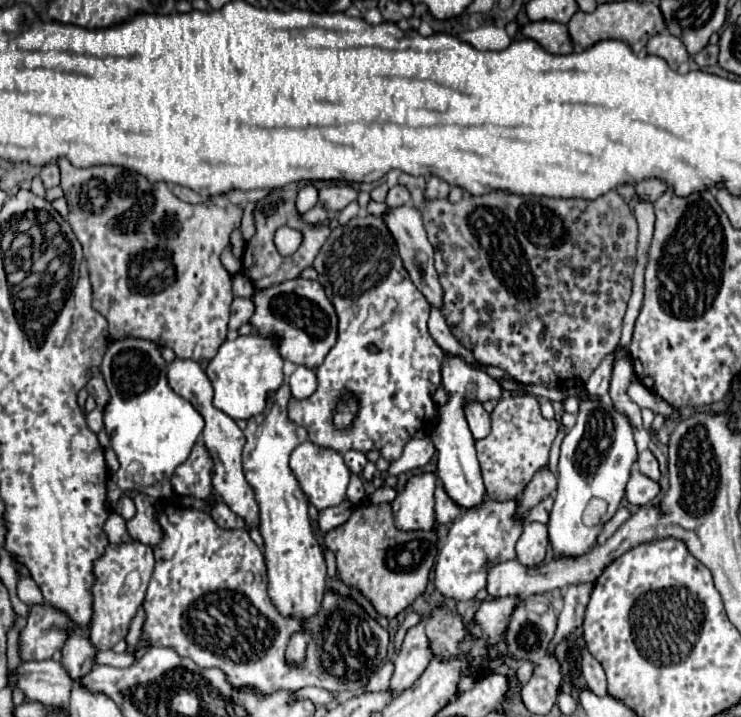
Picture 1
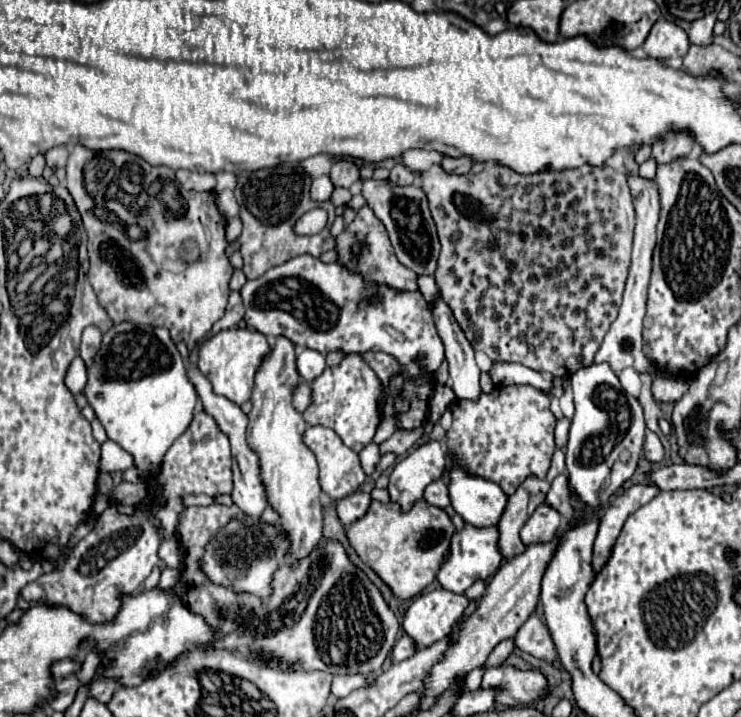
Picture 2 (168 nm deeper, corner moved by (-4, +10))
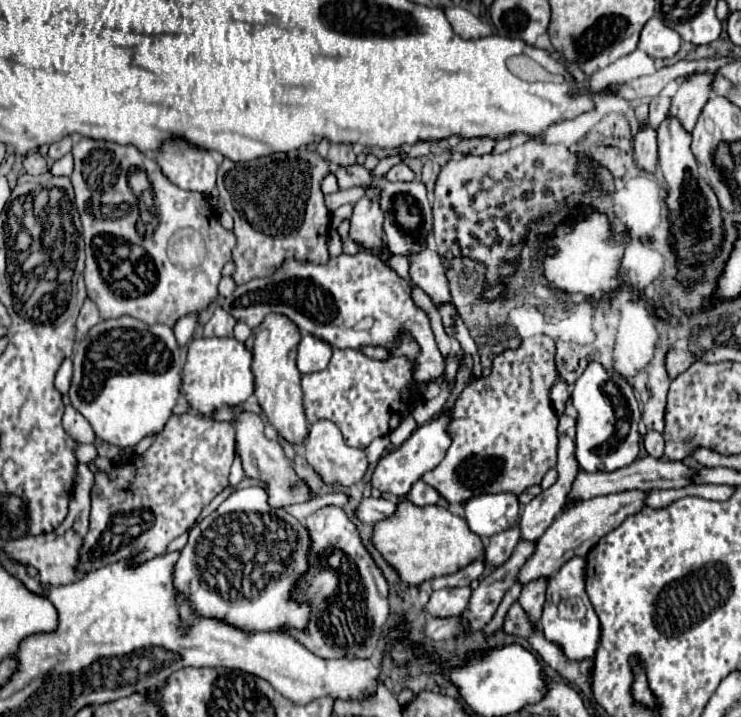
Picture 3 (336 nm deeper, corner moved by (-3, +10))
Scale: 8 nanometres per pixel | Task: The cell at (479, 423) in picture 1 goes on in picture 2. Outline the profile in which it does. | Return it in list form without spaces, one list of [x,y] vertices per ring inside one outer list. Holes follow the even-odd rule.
[[[441,296],[433,300],[431,306],[435,328],[445,346],[445,358],[449,362],[451,388],[461,400],[477,400],[479,388],[479,366],[475,364],[475,350],[465,338],[461,326],[453,318],[451,308],[443,302]]]

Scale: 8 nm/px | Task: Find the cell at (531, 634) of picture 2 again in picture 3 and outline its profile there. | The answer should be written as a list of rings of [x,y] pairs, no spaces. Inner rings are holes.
[[[536,580],[536,582],[526,584],[518,598],[532,628],[536,628],[536,630],[538,630],[538,620],[542,616],[542,608],[544,608],[544,600],[546,600],[544,594],[546,594],[546,580]]]

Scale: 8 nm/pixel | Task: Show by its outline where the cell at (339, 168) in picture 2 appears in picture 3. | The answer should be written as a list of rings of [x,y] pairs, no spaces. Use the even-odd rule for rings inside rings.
[[[330,144],[328,162],[334,164],[334,166],[348,166],[348,164],[356,164],[356,154],[354,154],[352,146],[346,146],[346,144]]]

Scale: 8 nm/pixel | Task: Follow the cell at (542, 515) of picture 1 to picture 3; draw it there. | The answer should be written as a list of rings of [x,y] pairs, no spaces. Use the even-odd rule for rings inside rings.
[[[652,456],[646,458],[638,458],[636,462],[632,462],[626,468],[620,468],[616,472],[578,472],[576,480],[572,482],[572,490],[568,494],[568,502],[578,504],[578,502],[586,502],[590,498],[596,496],[606,496],[612,492],[624,492],[624,490],[652,490],[652,488],[682,488],[686,484],[690,484],[694,470],[684,466],[682,462],[674,462],[674,460],[656,460]]]

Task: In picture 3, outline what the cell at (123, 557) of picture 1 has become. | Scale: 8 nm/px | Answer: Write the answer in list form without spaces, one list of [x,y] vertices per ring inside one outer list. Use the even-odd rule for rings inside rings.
[[[180,414],[180,416],[172,416],[168,420],[168,424],[164,426],[164,430],[156,436],[154,444],[140,456],[136,456],[132,462],[128,464],[114,464],[112,468],[112,474],[96,474],[96,486],[92,488],[92,512],[90,512],[90,530],[88,534],[84,536],[84,544],[80,546],[80,572],[88,574],[88,572],[94,572],[96,568],[104,568],[104,564],[114,564],[116,560],[132,560],[132,556],[140,556],[140,560],[148,560],[148,556],[160,556],[166,552],[166,546],[182,536],[194,522],[196,518],[200,516],[202,508],[206,504],[210,504],[212,498],[216,498],[226,486],[228,486],[228,474],[230,474],[230,466],[234,462],[234,428],[230,422],[216,422],[212,418],[206,418],[206,416],[200,416],[200,414]]]

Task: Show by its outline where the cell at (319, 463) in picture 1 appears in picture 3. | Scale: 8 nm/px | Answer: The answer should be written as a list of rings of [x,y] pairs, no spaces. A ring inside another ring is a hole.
[[[318,420],[310,426],[310,436],[308,436],[308,442],[306,442],[306,460],[310,462],[310,466],[316,470],[316,474],[328,486],[334,486],[334,484],[354,486],[356,482],[360,482],[364,478],[366,468],[368,468],[368,460],[366,460],[364,450],[346,446],[340,430],[330,420]]]

